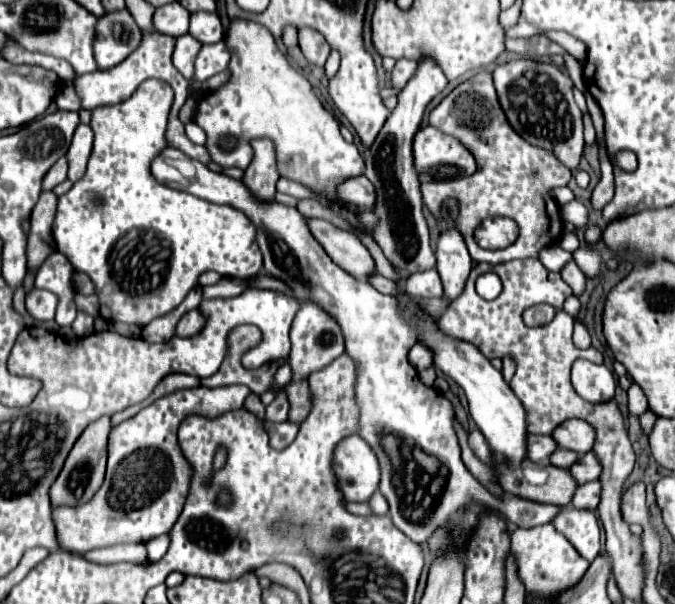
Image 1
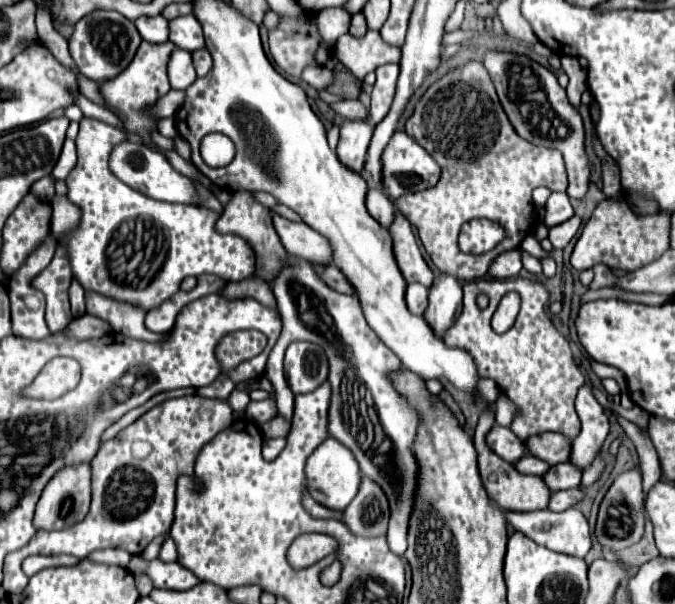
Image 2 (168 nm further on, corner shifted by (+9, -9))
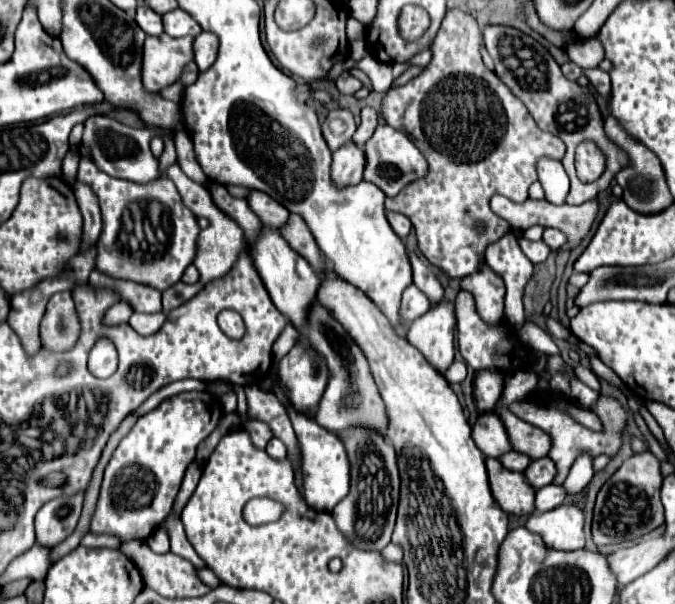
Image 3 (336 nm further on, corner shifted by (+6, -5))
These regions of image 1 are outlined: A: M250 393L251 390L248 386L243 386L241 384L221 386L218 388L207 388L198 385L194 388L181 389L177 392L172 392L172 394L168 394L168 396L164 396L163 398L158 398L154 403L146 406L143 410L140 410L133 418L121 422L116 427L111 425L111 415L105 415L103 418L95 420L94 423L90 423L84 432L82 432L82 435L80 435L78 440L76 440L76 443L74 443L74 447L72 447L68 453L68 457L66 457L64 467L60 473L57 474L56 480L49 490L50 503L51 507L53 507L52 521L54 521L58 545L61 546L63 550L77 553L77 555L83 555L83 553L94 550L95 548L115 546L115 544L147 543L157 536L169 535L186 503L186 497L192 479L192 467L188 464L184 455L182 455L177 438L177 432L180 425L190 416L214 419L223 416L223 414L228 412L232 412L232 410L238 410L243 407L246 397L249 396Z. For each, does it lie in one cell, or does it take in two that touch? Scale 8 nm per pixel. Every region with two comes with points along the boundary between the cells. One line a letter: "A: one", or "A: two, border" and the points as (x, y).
A: two, border (112, 426), (107, 437), (104, 478), (95, 493), (79, 505), (53, 508)

